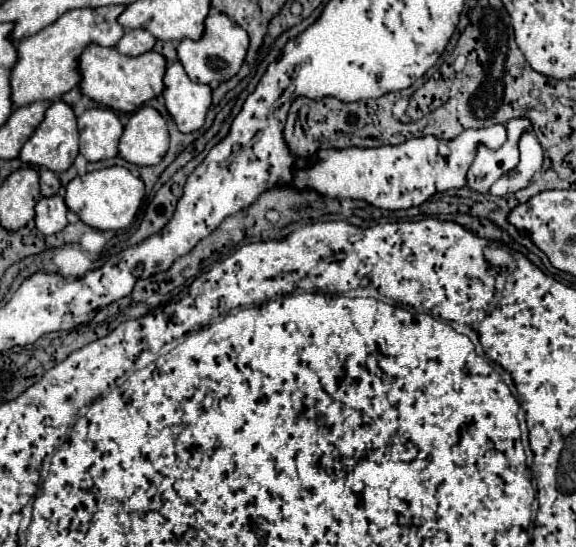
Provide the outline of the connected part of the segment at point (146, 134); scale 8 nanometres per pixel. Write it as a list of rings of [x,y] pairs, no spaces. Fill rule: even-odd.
[[[141,107],[131,115],[119,143],[119,155],[133,165],[157,165],[169,149],[165,119],[153,107]]]

